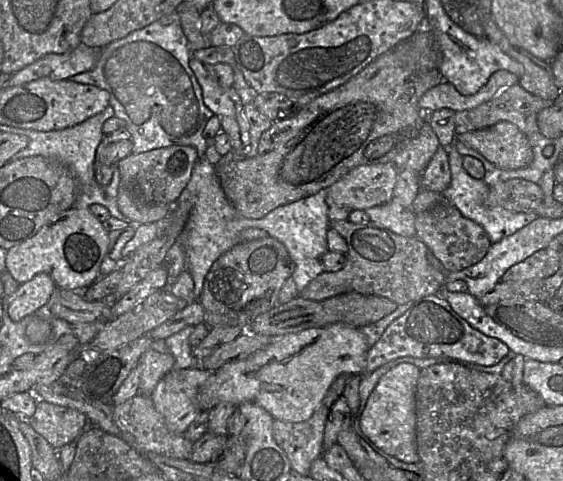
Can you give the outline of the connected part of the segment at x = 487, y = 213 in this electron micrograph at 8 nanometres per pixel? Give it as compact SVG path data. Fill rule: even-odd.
M452 143L450 146L448 147L443 147L443 148L448 148L448 156L449 156L449 167L450 167L450 182L448 187L446 188L446 190L442 193L443 194L443 200L445 199L445 202L454 206L455 208L457 208L459 210L459 212L466 218L474 221L475 223L477 223L478 225L480 225L484 231L486 232L486 234L488 235L491 243L496 243L498 241L500 241L502 238L506 237L506 236L510 236L512 234L514 234L515 232L517 232L518 230L520 230L521 228L525 227L526 225L530 224L531 222L533 222L534 220L536 220L538 218L538 216L534 213L524 213L524 212L513 212L513 211L507 211L504 208L502 208L501 206L489 206L488 205L488 193L489 193L489 186L483 181L483 179L476 179L471 177L463 168L463 157L457 150L456 147L454 145L454 143Z

